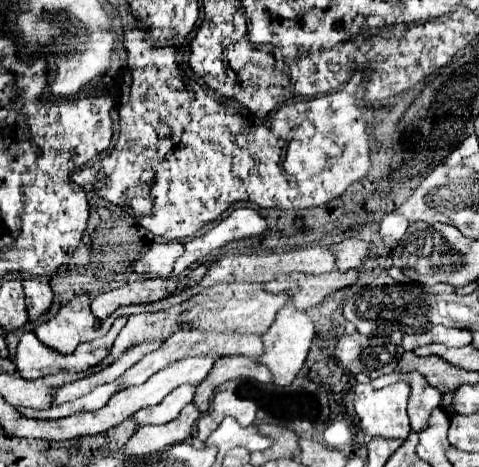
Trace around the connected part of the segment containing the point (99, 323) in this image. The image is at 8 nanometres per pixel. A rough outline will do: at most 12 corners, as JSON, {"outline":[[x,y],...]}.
{"outline":[[89,296],[37,324],[37,338],[61,354],[101,338],[115,316],[97,320]]}

